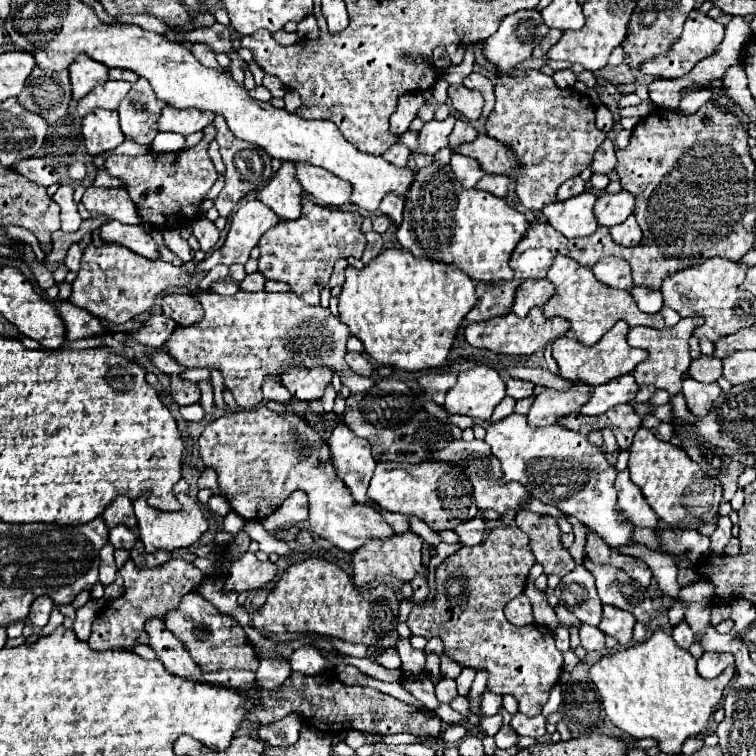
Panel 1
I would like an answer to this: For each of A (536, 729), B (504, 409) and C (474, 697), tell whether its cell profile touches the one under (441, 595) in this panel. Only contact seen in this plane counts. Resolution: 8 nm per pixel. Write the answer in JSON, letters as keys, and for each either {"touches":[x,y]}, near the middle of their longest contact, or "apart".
{"A":{"touches":[528,714]},"B":"apart","C":{"touches":[487,676]}}

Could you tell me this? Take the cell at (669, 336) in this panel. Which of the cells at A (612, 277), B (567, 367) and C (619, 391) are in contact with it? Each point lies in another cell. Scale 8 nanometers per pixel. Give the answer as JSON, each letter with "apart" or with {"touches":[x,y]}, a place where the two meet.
{"A":"apart","B":{"touches":[637,347]},"C":{"touches":[634,379]}}

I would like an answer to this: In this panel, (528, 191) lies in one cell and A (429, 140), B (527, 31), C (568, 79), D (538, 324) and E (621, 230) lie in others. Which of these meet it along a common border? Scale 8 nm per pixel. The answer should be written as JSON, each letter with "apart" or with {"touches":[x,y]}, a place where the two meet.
{"A":"apart","B":{"touches":[492,62]},"C":{"touches":[559,87]},"D":"apart","E":"apart"}

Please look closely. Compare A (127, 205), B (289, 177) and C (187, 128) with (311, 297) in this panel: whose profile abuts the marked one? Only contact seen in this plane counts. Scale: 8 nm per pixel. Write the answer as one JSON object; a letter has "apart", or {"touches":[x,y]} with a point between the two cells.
{"A":"apart","B":{"touches":[290,219]},"C":"apart"}

